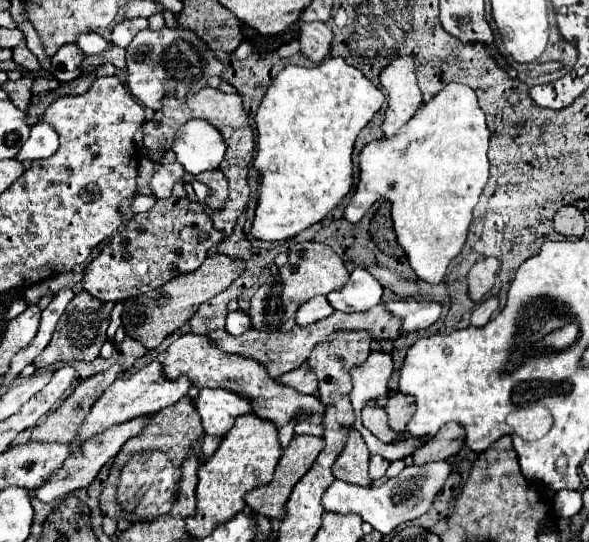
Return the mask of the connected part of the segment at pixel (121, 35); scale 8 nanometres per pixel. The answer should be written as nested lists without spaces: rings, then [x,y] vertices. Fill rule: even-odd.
[[[131,18],[131,20],[123,20],[119,22],[113,32],[111,32],[111,42],[115,46],[121,46],[121,48],[127,48],[129,42],[133,40],[133,36],[139,32],[139,30],[145,30],[149,26],[147,18]]]

